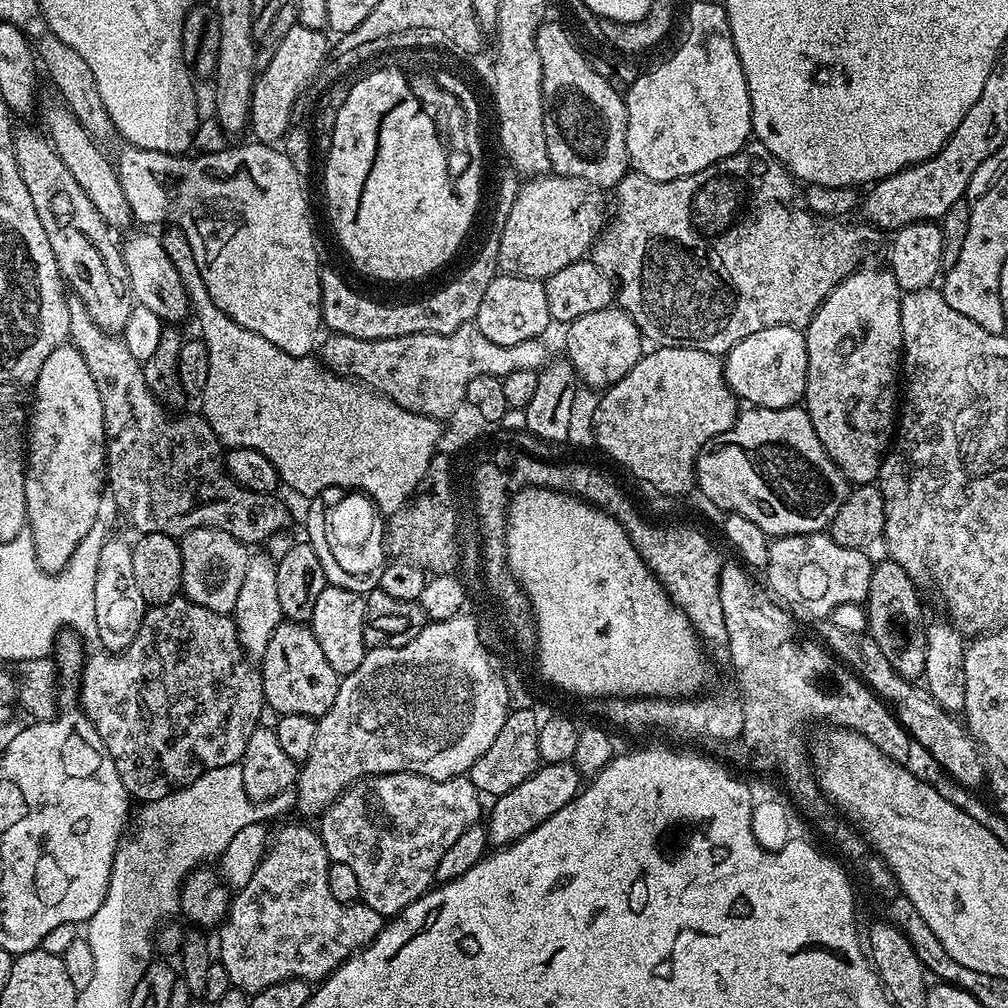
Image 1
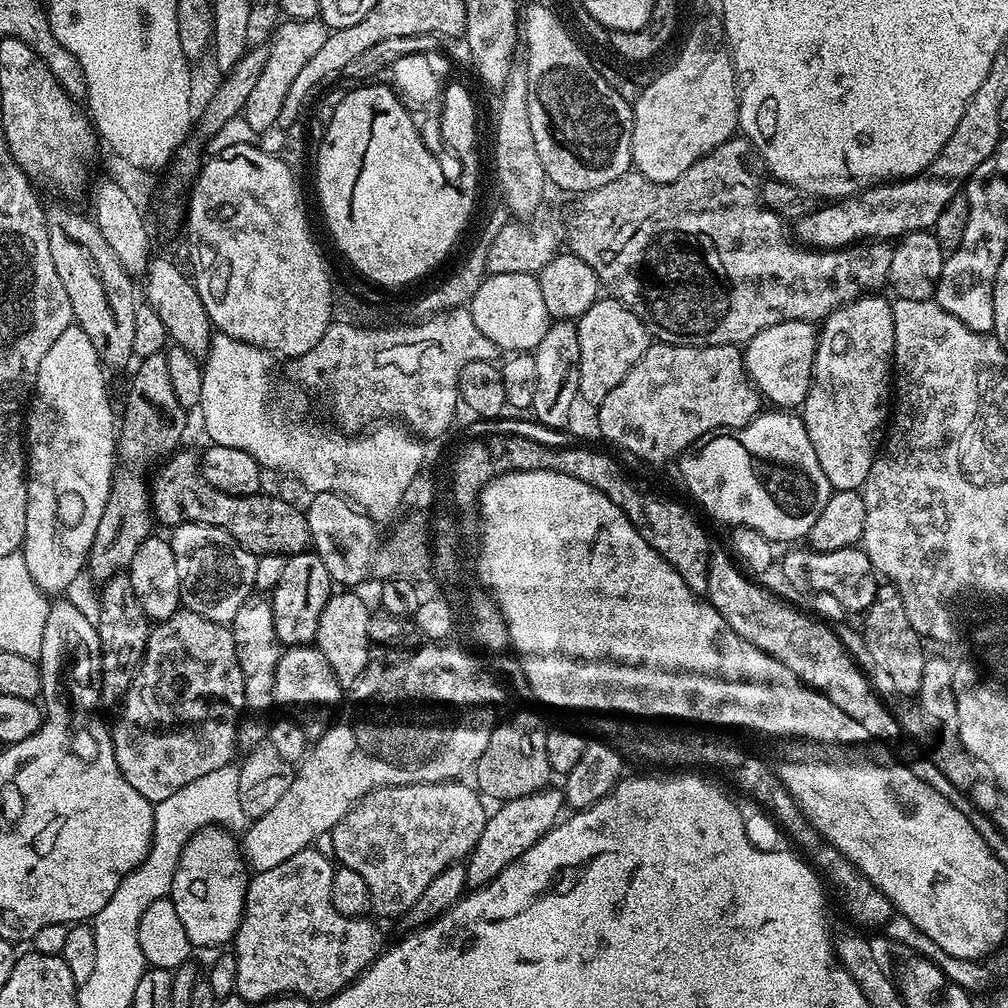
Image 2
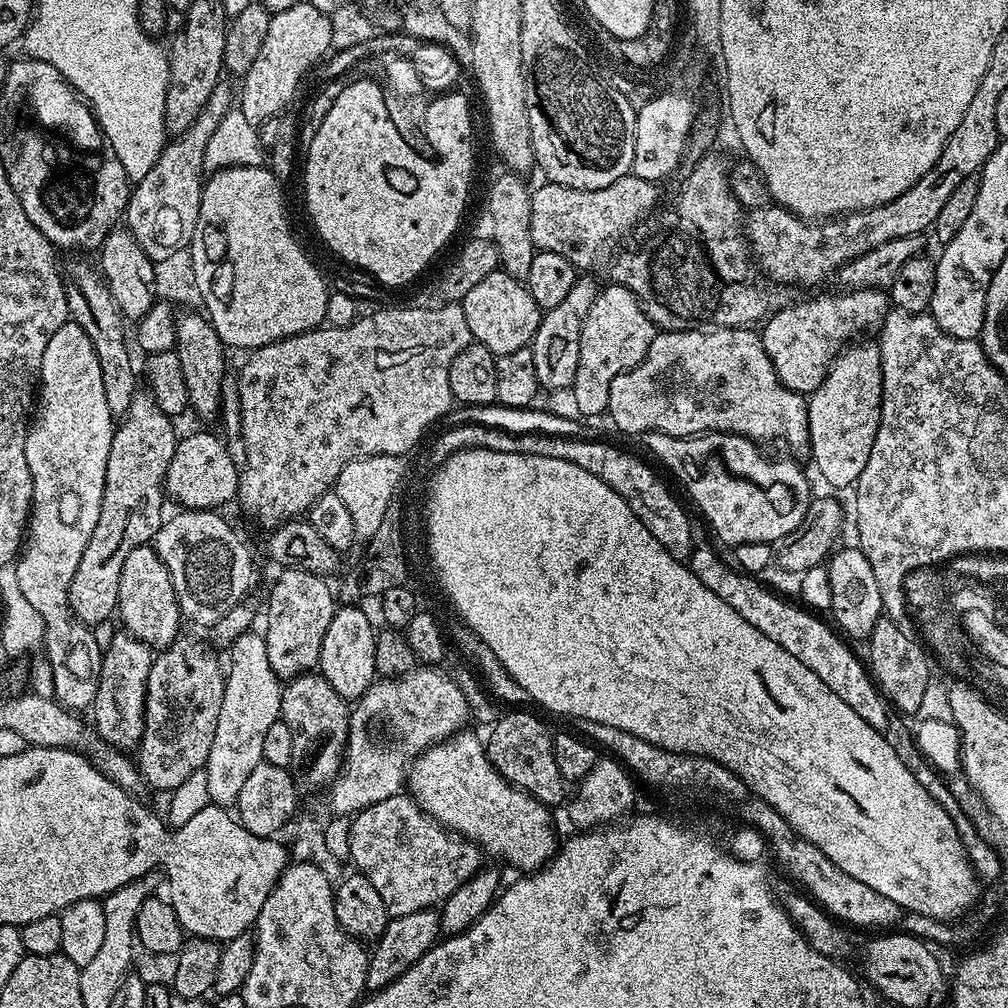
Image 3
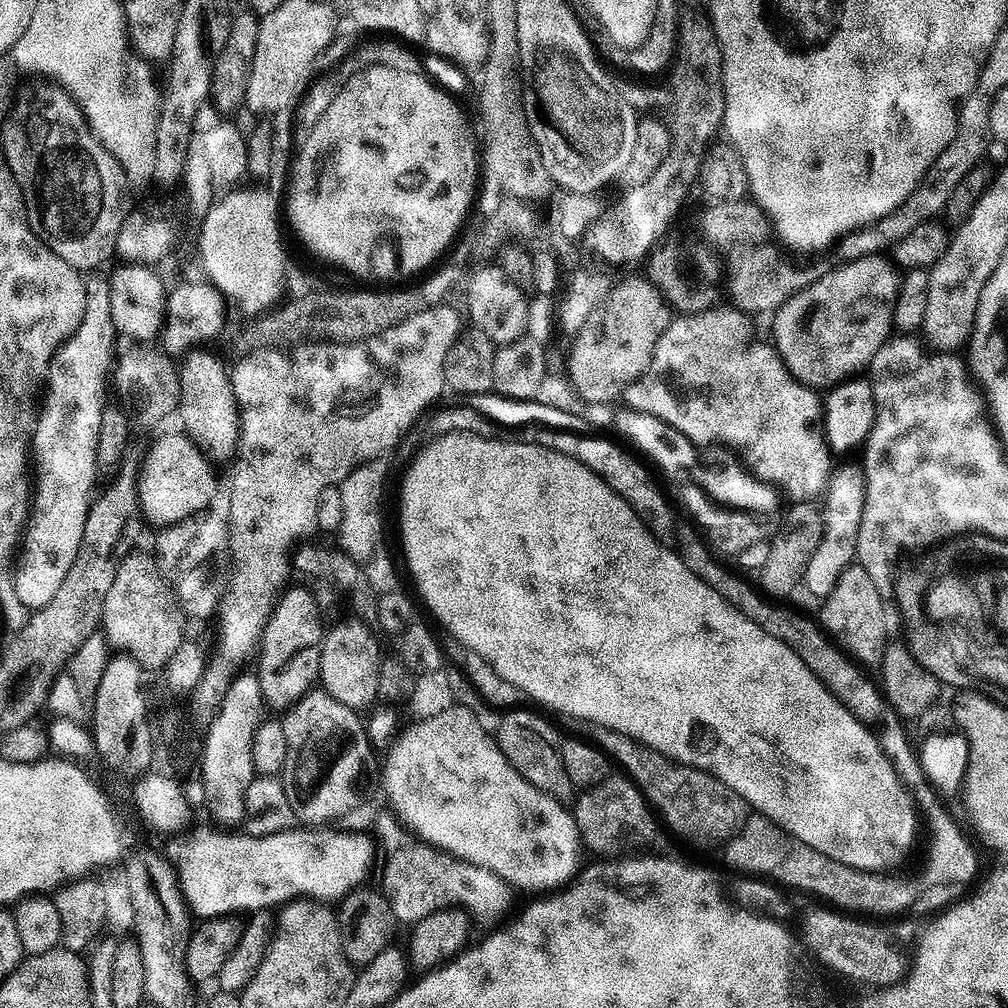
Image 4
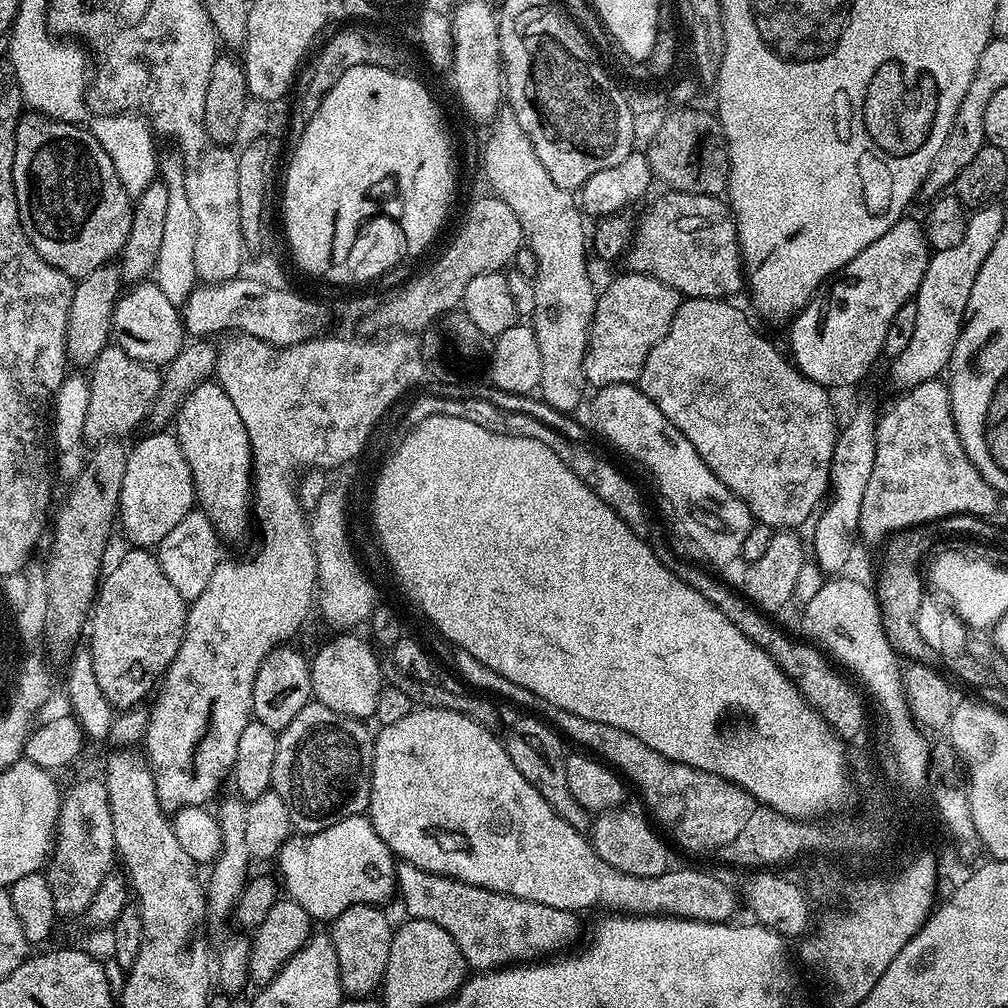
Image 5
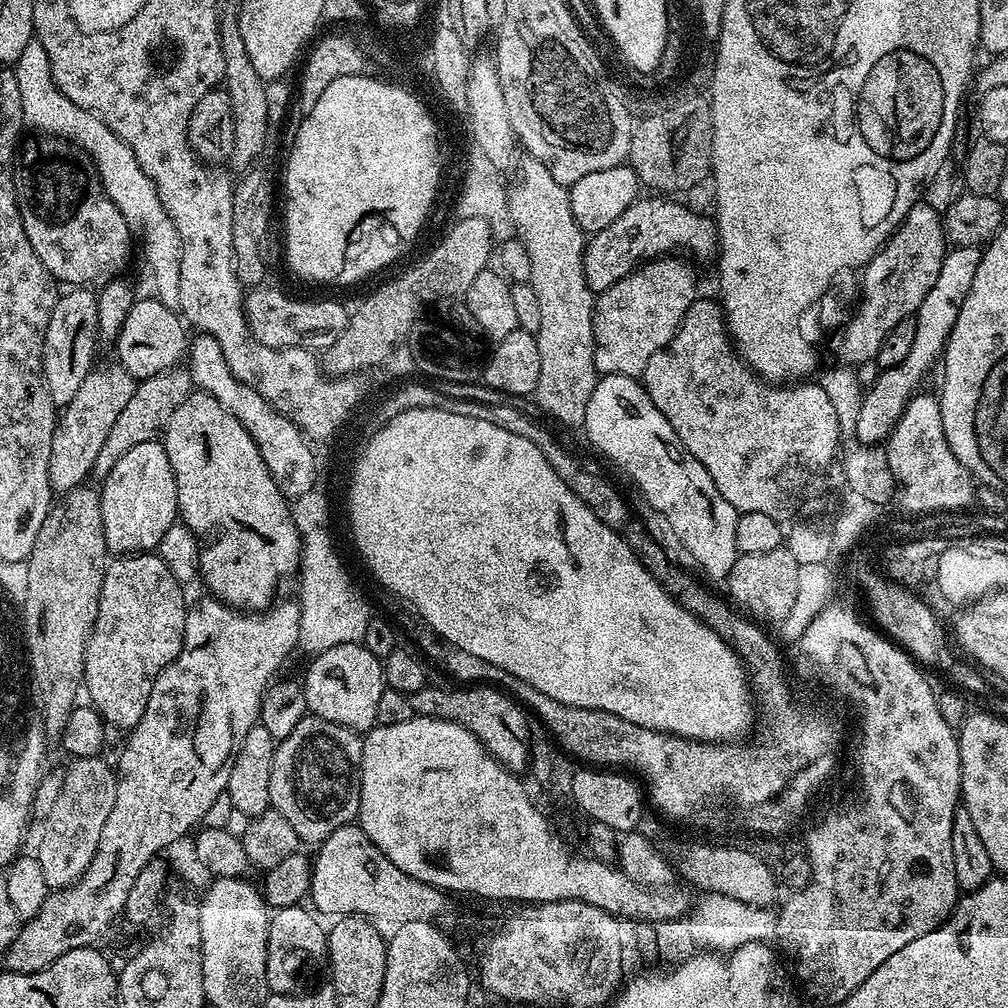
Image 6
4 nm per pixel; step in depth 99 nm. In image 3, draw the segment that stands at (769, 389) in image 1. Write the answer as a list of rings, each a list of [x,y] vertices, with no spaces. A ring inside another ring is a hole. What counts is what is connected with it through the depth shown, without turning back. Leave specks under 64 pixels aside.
[[[848,290],[840,295],[844,296],[812,300],[809,304],[793,303],[768,317],[763,325],[766,354],[778,378],[790,390],[801,394],[816,392],[849,341],[859,337],[859,332],[875,333],[890,310],[890,296],[884,290]]]

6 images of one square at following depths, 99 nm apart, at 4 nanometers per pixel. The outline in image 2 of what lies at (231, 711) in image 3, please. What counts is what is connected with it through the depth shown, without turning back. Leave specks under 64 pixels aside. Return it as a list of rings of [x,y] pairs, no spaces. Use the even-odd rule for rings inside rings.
[[[250,598],[234,614],[231,630],[234,634],[234,646],[238,654],[238,666],[242,666],[244,683],[244,703],[249,709],[264,712],[274,704],[274,674],[278,670],[278,658],[282,651],[280,639],[274,630],[272,605],[267,599]]]

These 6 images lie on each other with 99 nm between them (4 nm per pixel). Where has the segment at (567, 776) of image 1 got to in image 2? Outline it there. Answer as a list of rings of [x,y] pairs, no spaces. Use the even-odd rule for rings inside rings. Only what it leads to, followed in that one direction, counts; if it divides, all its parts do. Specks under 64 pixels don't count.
[[[549,786],[522,798],[503,801],[497,808],[500,809],[489,815],[482,830],[482,838],[478,838],[466,857],[467,887],[472,890],[489,884],[494,877],[502,874],[502,870],[506,870],[508,864],[526,854],[526,850],[534,846],[534,842],[538,842],[549,830],[555,828],[562,816],[560,811],[565,811],[566,805],[563,791],[559,787]]]

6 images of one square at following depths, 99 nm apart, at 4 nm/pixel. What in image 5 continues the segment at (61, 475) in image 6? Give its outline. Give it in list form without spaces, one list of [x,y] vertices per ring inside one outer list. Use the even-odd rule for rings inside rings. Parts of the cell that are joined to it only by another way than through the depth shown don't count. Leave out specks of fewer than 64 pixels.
[[[115,346],[103,348],[98,358],[92,361],[90,371],[92,376],[87,379],[90,406],[86,410],[84,434],[92,442],[120,438],[123,437],[123,432],[138,427],[143,422],[144,415],[151,410],[156,396],[158,400],[162,392],[162,376],[153,365],[138,362],[130,358],[126,350]]]

